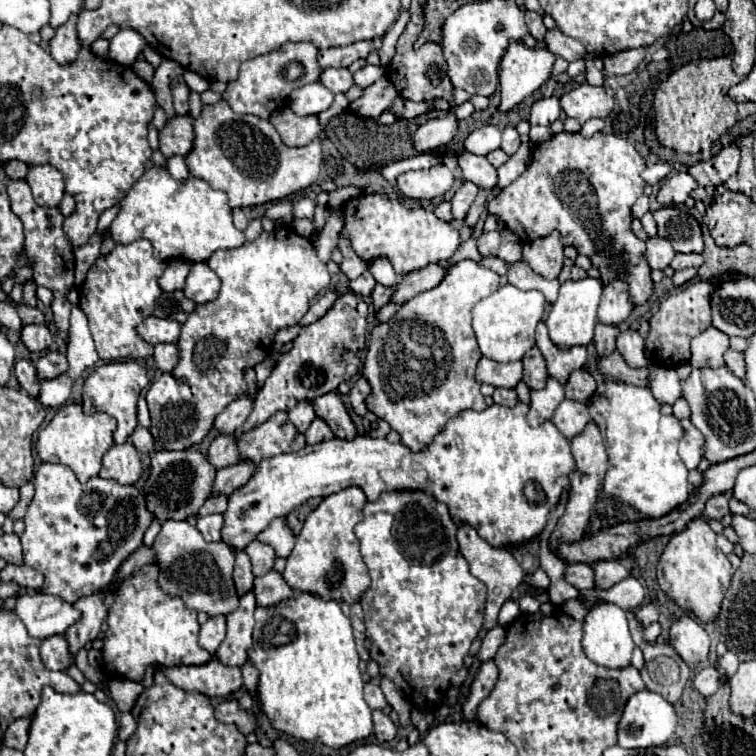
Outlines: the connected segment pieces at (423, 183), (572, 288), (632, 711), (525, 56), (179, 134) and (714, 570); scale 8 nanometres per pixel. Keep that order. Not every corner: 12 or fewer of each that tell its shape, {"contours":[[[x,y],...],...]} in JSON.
{"contours":[[[444,166],[404,172],[398,188],[404,196],[432,200],[454,182]],[[570,280],[546,318],[558,348],[592,342],[602,284]],[[660,694],[626,702],[618,746],[664,746],[678,716]],[[510,44],[500,62],[500,112],[550,76],[554,54]],[[192,116],[160,130],[160,152],[186,156],[194,144]],[[704,518],[664,546],[656,580],[702,622],[734,570]]]}

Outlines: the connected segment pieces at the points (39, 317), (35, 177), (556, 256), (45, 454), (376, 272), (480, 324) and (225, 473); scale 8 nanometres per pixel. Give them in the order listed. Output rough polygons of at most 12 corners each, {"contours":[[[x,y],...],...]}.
{"contours":[[[18,304],[24,324],[44,324],[44,314],[38,308]],[[50,164],[30,166],[26,182],[40,206],[56,208],[64,178]],[[560,234],[522,246],[522,260],[542,278],[558,278],[564,262]],[[58,410],[38,432],[42,462],[72,468],[80,482],[102,468],[116,420]],[[386,258],[368,264],[378,284],[398,284],[392,264]],[[500,286],[472,310],[482,356],[522,360],[544,316],[538,290]],[[252,460],[218,470],[214,494],[230,496],[254,472]]]}

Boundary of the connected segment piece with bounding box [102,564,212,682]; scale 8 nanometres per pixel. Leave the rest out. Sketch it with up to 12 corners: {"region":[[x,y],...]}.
{"region":[[146,564],[116,588],[104,666],[206,664],[196,612]]}

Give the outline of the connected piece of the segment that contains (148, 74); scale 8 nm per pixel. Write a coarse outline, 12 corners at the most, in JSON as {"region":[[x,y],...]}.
{"region":[[136,60],[132,64],[134,72],[152,82],[154,68],[146,60]]}

